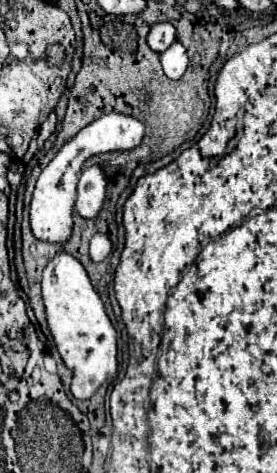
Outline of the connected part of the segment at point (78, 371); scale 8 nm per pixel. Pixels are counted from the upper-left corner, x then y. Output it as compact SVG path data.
M71 254L57 256L47 264L41 280L47 324L65 366L73 372L71 394L77 400L87 400L103 382L107 382L117 372L117 334L81 262Z

